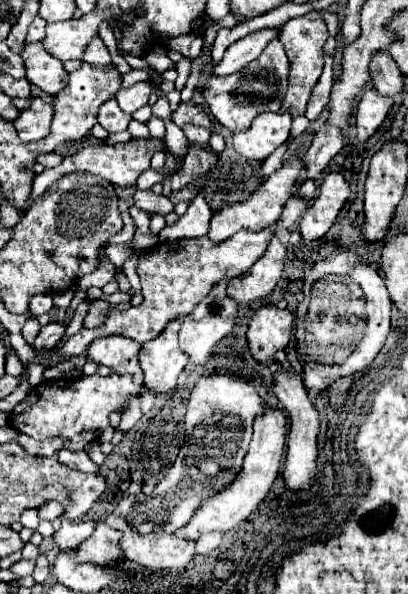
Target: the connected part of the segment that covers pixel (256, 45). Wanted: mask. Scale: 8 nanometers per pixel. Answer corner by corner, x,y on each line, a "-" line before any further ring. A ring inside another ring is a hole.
265,28
265,30
257,30
237,42
233,42
223,60
219,64
213,66
213,76
229,76
235,74
239,70
243,70
243,66
247,66
251,60
259,58
261,50
267,46
269,40
273,40
277,36
277,30
273,28

